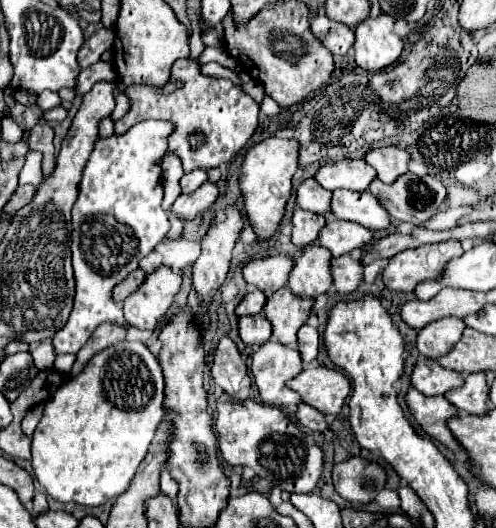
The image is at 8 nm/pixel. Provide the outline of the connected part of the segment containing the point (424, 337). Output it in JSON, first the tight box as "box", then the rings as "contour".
{"box":[417,317,467,359],"contour":[[[453,317],[425,325],[417,335],[419,353],[427,359],[439,359],[447,355],[453,349],[453,345],[461,339],[465,327],[467,325],[463,323],[463,319],[453,319]]]}

